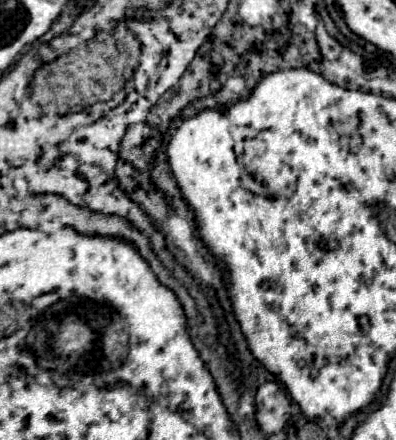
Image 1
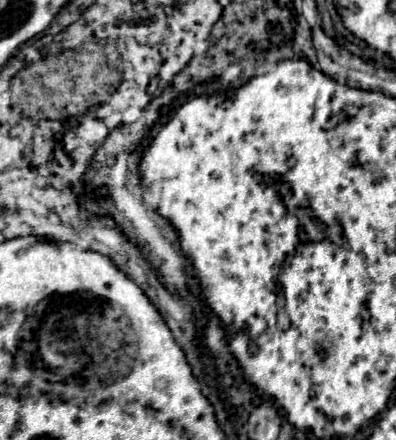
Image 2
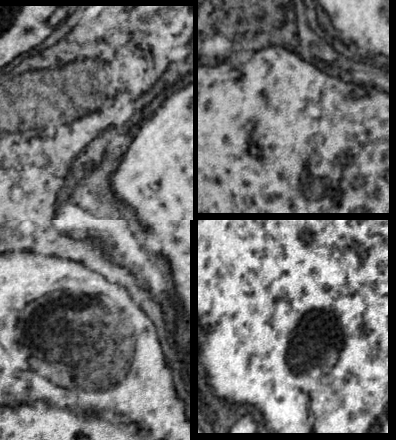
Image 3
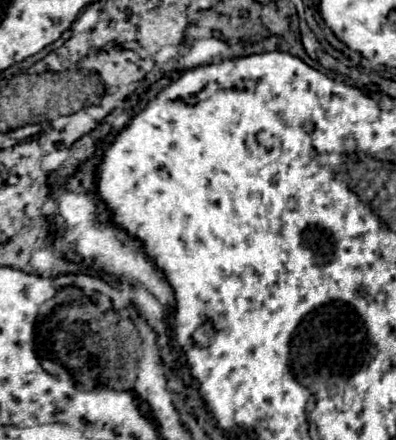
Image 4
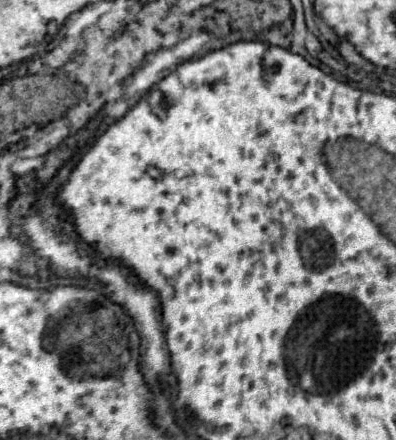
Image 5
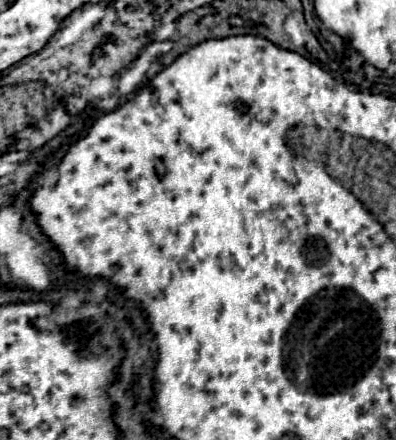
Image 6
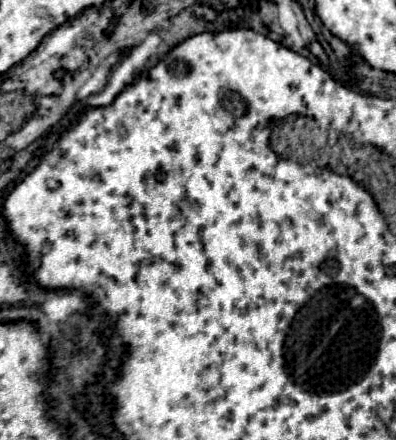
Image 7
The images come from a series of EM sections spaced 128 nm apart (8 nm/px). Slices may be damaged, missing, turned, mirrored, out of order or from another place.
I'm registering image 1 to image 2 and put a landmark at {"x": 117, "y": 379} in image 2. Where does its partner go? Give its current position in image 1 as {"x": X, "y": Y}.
{"x": 121, "y": 377}

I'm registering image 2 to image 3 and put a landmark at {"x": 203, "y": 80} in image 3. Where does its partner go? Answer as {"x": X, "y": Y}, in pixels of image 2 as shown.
{"x": 214, "y": 89}

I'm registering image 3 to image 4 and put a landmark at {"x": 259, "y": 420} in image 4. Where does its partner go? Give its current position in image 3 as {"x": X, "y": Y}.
{"x": 250, "y": 416}

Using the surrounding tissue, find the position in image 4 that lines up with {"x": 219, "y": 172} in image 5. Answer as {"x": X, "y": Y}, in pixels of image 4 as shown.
{"x": 221, "y": 174}

